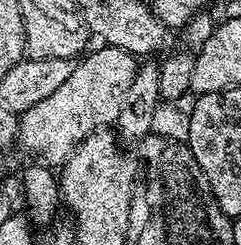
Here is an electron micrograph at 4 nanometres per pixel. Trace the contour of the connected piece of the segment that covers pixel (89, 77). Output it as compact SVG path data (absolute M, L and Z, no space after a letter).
M103 44L98 48L100 50L92 49L82 60L76 61L73 74L57 92L33 104L33 108L23 112L19 119L18 145L31 150L35 157L32 159L44 166L62 167L76 146L90 134L119 121L121 104L125 104L125 92L129 92L129 84L133 84L137 58L128 50L116 46Z

